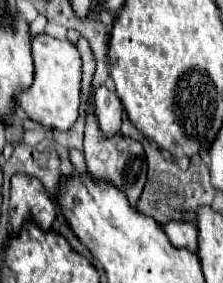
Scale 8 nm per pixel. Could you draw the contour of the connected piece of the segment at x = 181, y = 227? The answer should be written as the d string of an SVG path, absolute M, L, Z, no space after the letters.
M171 221L163 227L165 235L175 247L183 247L189 251L197 251L197 225L187 221Z

